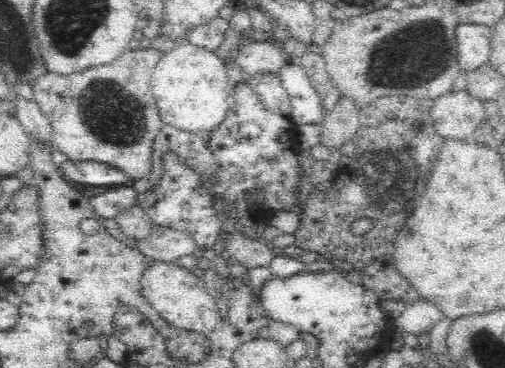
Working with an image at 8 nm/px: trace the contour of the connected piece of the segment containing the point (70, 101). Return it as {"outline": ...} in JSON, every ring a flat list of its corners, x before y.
{"outline":[[152,47,125,49,114,62,91,67,84,72,70,75,54,74,48,70,33,81,35,102,49,121,55,150,59,150,68,160,96,161,107,164,126,173,134,181,142,179,152,169,152,145,154,136,161,128,155,99,150,95,150,79,164,53]]}

